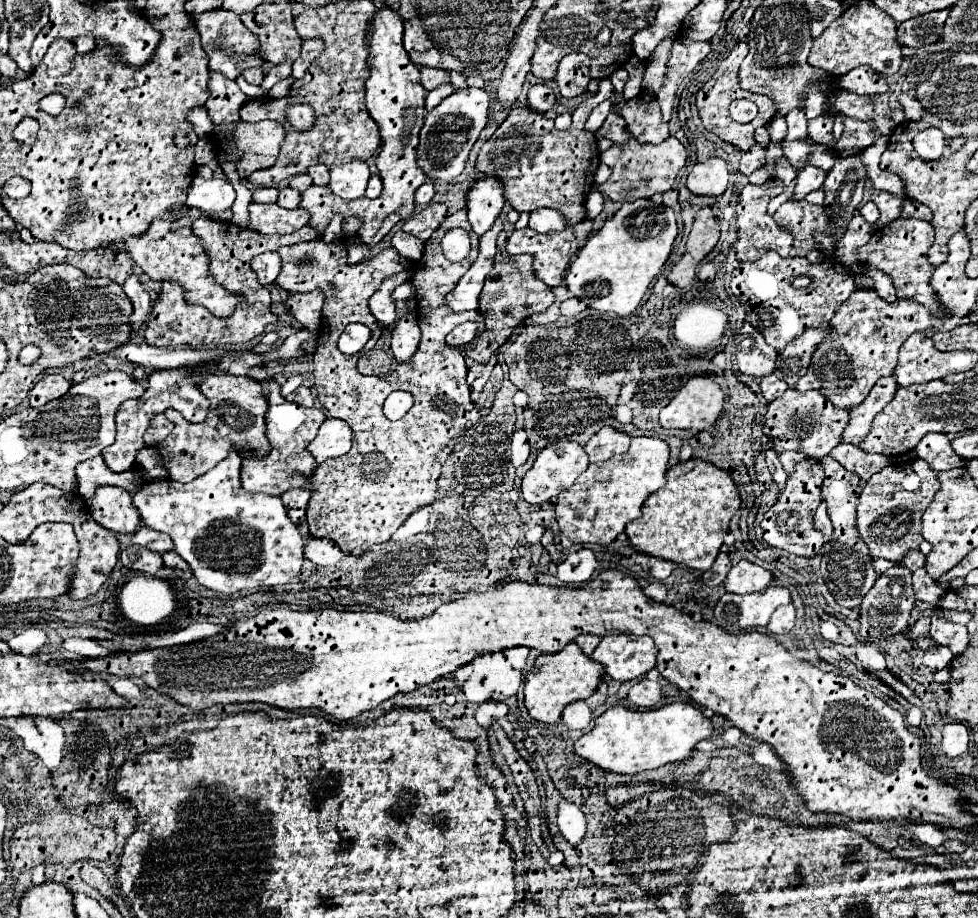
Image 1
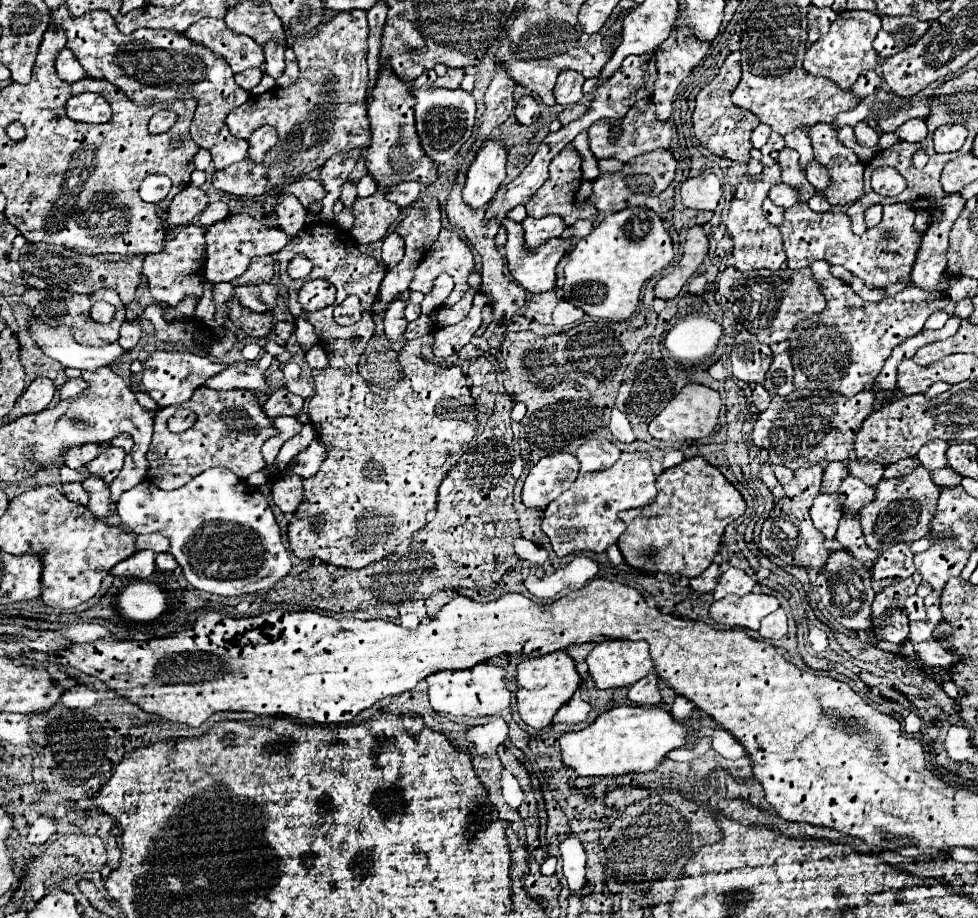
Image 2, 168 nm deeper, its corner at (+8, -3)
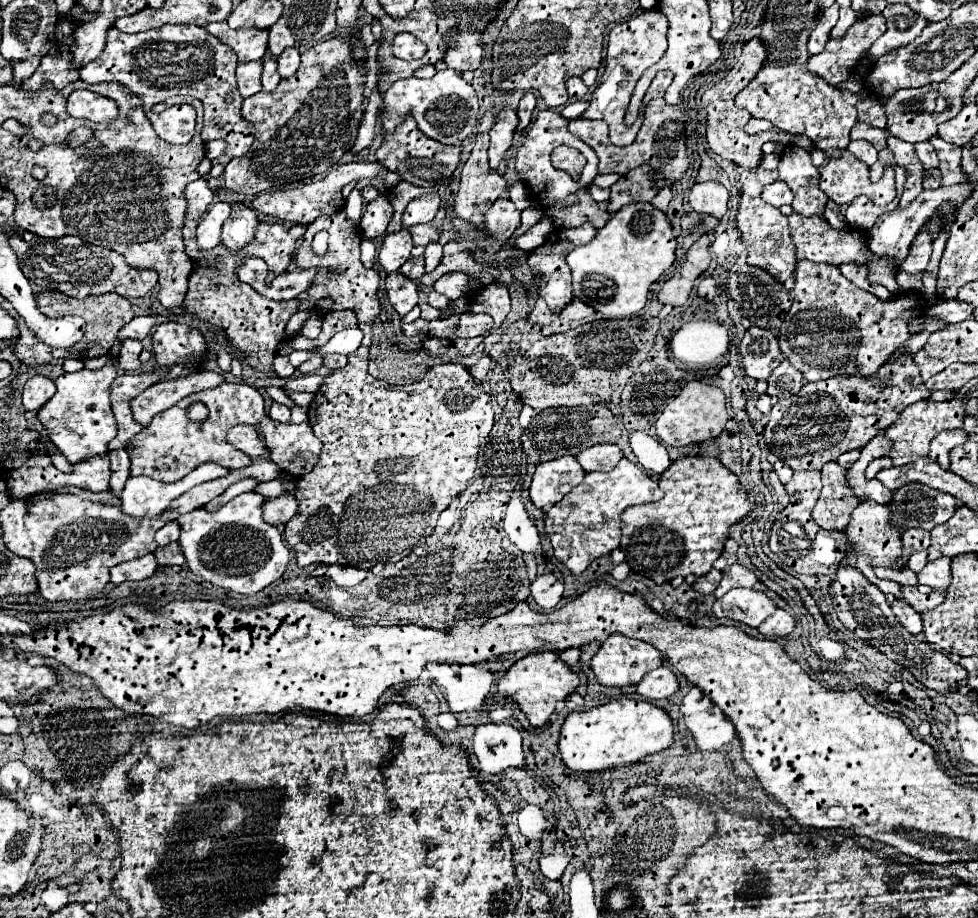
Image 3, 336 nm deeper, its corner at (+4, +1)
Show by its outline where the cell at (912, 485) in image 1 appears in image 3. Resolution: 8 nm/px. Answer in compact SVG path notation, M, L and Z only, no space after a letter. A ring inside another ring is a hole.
M906 484L894 492L894 500L888 506L892 510L892 524L900 532L908 528L932 530L950 520L958 500L924 484Z

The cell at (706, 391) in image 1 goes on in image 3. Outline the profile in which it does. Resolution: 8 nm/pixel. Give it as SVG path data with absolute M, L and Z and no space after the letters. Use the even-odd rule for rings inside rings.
M692 380L666 406L666 410L662 412L662 416L656 422L656 432L664 444L680 448L680 446L688 446L688 444L700 444L708 438L716 438L724 430L726 422L728 422L728 414L726 414L724 392L716 386Z

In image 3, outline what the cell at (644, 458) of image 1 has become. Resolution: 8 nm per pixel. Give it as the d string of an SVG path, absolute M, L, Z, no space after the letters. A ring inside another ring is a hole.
M622 458L612 472L590 472L572 488L558 504L546 514L546 534L552 542L554 556L574 576L582 574L596 558L610 554L620 546L620 514L634 504L656 502L662 498L658 482L652 480L642 468Z

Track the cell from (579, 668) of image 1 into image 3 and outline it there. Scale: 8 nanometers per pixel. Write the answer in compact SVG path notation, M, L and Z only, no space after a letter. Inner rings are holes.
M538 652L538 654L528 654L526 658L510 666L510 670L498 682L498 692L494 700L510 698L528 716L530 726L542 728L548 722L550 714L556 710L556 704L566 700L566 696L572 694L576 688L578 688L578 676L568 668L568 664L560 660L558 654Z

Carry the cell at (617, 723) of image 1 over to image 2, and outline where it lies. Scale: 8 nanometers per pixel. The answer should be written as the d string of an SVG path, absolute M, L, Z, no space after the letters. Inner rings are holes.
M614 706L602 712L588 728L578 732L566 732L560 738L562 762L576 770L580 776L622 776L630 772L656 770L666 754L674 748L688 744L690 726L674 720L674 716L660 708L644 706Z

